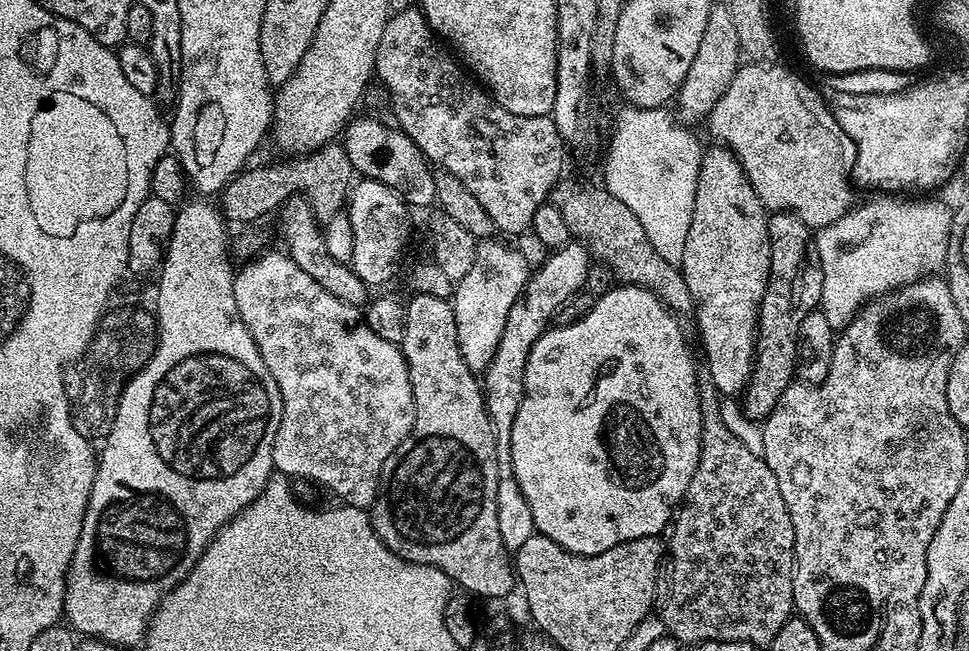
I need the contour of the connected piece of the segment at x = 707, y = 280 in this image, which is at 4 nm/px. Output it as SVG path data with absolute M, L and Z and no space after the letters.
M724 146L714 147L701 155L693 218L679 267L686 278L686 286L690 286L694 301L694 317L700 327L704 356L708 359L707 379L712 381L721 397L736 398L748 386L756 364L756 329L760 319L760 303L766 294L770 274L769 213L758 194L754 194L735 153Z

